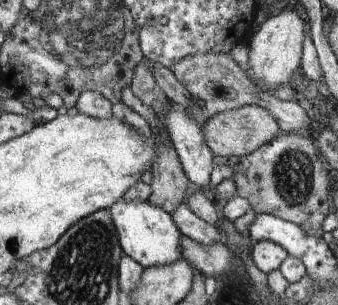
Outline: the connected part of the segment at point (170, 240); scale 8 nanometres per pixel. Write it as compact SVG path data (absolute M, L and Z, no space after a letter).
M123 198L111 206L110 212L118 229L119 240L122 241L123 252L139 261L144 269L173 264L182 257L183 234L166 209L148 202L127 202Z

